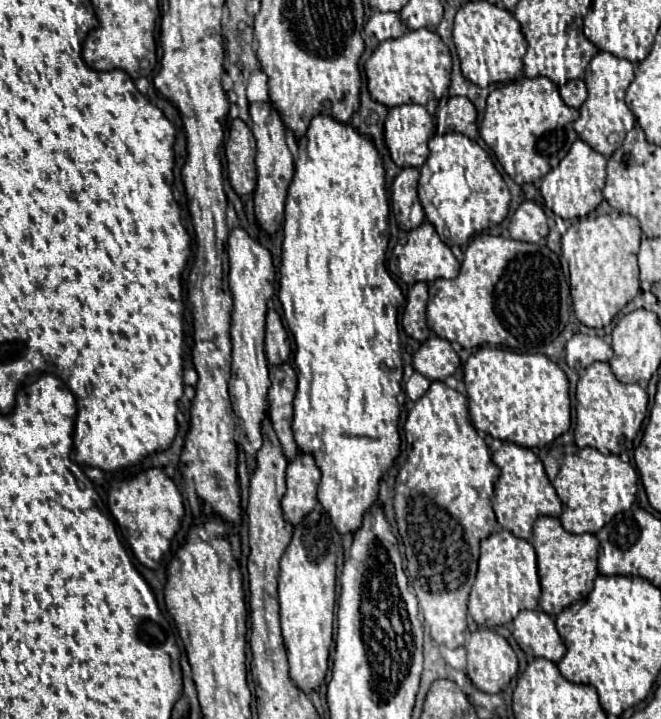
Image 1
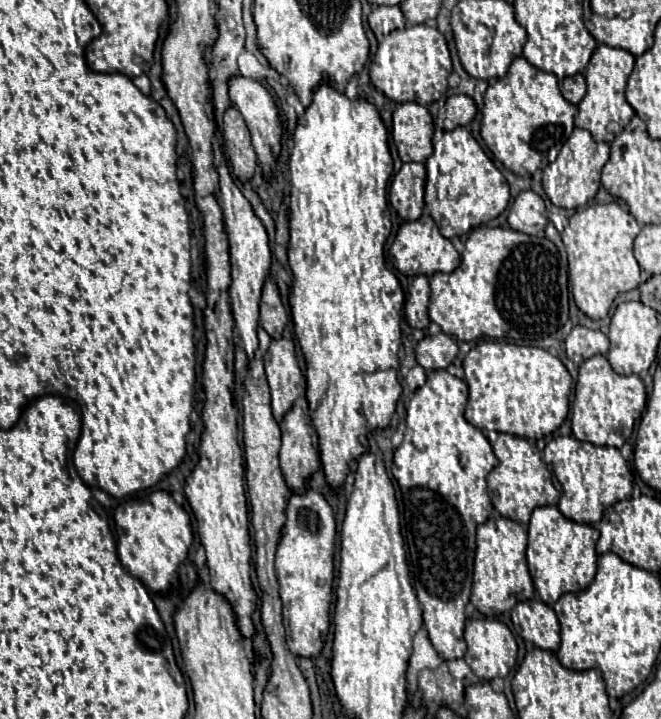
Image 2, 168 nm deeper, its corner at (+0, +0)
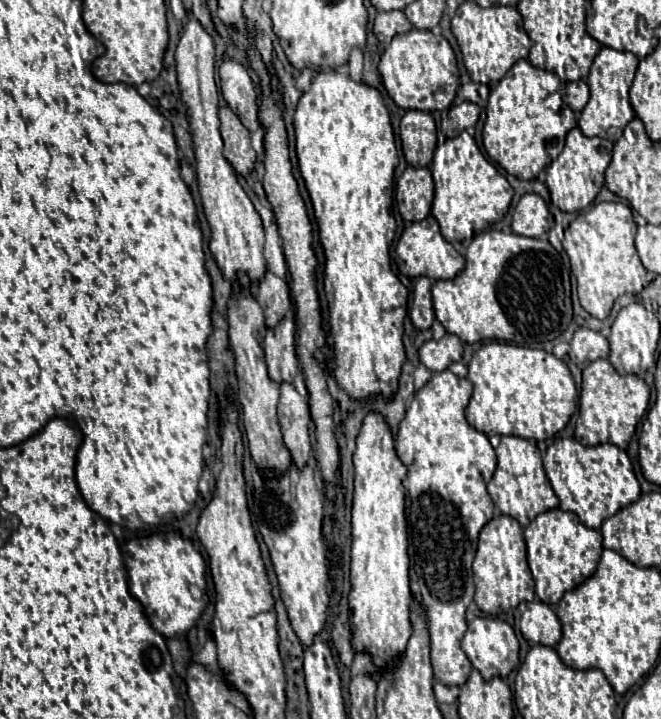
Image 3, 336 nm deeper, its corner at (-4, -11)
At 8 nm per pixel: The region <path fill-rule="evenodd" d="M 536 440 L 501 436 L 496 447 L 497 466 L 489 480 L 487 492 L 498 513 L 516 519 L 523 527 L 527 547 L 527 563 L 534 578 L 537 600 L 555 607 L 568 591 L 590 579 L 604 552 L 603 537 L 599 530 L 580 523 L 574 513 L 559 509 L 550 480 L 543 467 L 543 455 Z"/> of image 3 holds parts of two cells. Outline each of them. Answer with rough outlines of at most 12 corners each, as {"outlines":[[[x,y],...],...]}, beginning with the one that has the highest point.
{"outlines":[[[501,436],[487,486],[523,528],[559,508],[536,440]],[[562,509],[523,528],[537,600],[555,607],[590,579],[599,530]]]}

